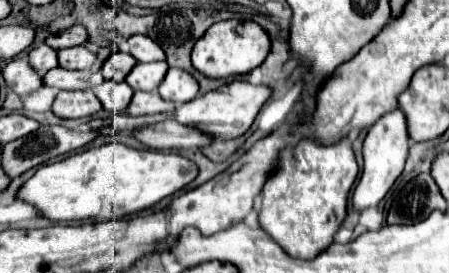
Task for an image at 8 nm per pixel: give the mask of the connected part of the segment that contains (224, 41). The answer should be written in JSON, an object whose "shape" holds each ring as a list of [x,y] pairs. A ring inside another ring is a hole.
{"shape":[[[229,19],[229,21],[219,21],[207,29],[207,33],[195,43],[191,59],[193,67],[203,75],[227,79],[253,71],[265,61],[269,51],[271,51],[271,39],[259,23]]]}

